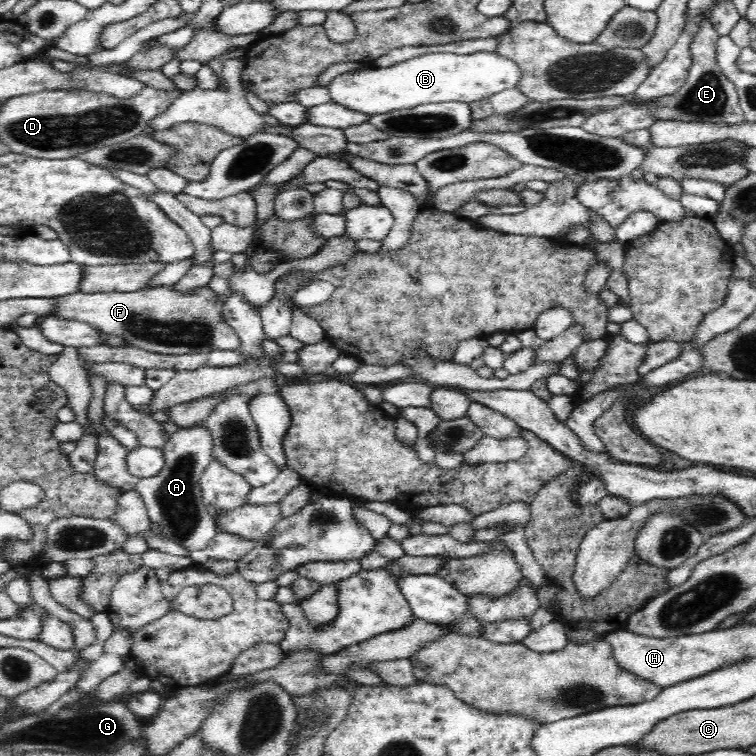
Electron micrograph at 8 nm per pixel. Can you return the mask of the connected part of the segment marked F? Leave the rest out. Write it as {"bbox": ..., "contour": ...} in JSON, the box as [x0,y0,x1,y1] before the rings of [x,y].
{"bbox":[53,286,241,354],"contour":[[[148,286],[134,292],[75,292],[59,296],[55,300],[53,314],[66,320],[79,320],[92,324],[104,333],[116,335],[126,343],[153,353],[162,354],[200,354],[213,350],[239,350],[241,342],[235,330],[225,323],[222,316],[222,307],[226,300],[220,300],[210,287],[194,288],[190,294],[182,294],[173,289],[173,286]]]}

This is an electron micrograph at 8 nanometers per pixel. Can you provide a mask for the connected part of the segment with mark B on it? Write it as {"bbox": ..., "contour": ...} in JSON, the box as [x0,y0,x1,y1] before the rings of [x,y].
{"bbox":[327,52,521,114],"contour":[[[494,52],[424,54],[391,67],[371,66],[339,74],[327,85],[332,102],[362,114],[386,114],[435,102],[470,103],[508,89],[518,89],[521,72],[513,60]]]}

